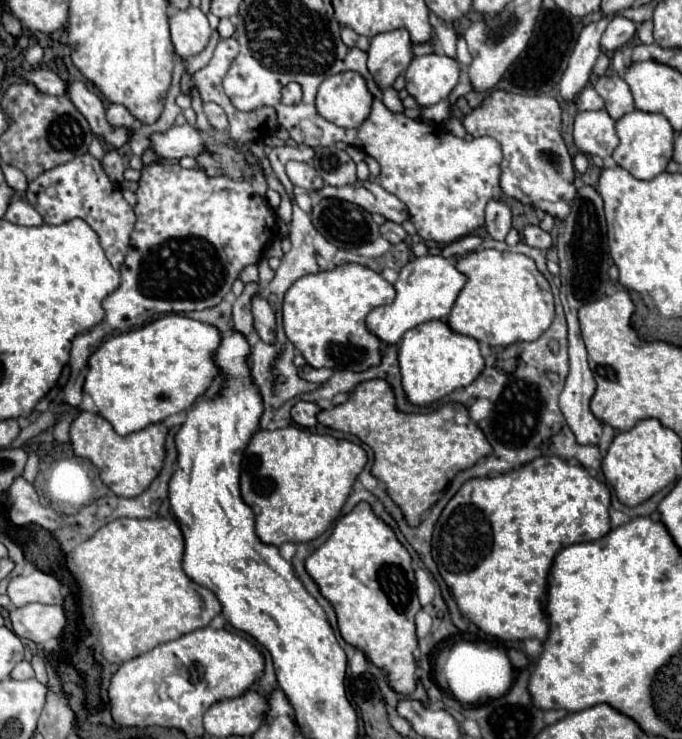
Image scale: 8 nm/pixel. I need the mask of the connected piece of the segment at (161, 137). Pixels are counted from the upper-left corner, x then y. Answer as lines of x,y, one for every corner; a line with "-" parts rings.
183,124
165,130
163,134
151,134
151,150
157,158
179,160
183,156
197,156
203,150
203,140
195,126

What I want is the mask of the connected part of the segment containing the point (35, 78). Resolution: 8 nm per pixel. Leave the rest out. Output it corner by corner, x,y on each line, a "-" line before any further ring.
37,68
33,72
25,72
19,70
19,74
23,74
29,82
33,82
41,92
45,94
53,94
53,96
61,96
67,94
67,80
55,72
55,70
47,70
47,68

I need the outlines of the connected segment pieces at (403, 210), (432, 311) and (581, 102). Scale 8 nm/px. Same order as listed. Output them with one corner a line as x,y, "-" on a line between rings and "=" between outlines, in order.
358,180
351,186
323,186
319,190
313,192
319,198
339,198
351,204
361,206
363,210
371,212
371,214
383,214
387,220
401,224
403,220
409,218
407,206
393,194
389,194
387,190
381,188
379,184
369,180
=
431,254
413,258
399,272
399,280
395,282
395,290
397,290
395,300
391,304
377,306
375,310
371,310
367,316
367,326
381,342
395,344
401,340
401,336
407,330
415,328
421,322
447,320
465,282
467,282
467,276
459,272
455,262
449,258
431,256
=
585,86
579,96
575,98
575,104
579,110
601,110
605,106
603,98
591,88
591,86

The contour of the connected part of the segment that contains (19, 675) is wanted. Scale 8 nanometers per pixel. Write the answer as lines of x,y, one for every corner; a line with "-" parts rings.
29,660
19,662
11,672
11,678
15,678
15,680
25,680
25,678
33,678
33,676
35,676
35,672
31,670
31,662

